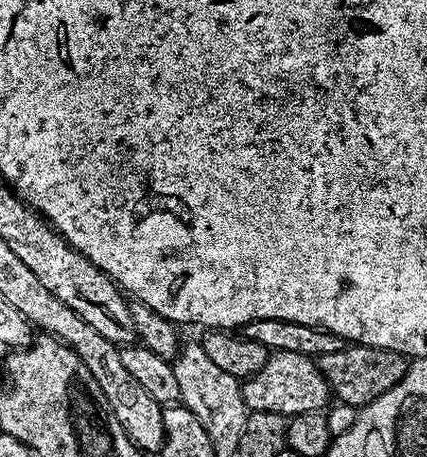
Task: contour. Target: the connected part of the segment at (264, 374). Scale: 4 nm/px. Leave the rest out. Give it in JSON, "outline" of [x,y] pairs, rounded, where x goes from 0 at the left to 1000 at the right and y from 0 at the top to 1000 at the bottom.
{"outline":[[[635,770],[628,794],[600,812],[600,821],[574,827],[567,842],[571,882],[595,899],[625,895],[656,904],[677,917],[707,904],[740,904],[761,897],[775,884],[773,842],[759,829],[742,788],[719,786],[691,772]]]}

